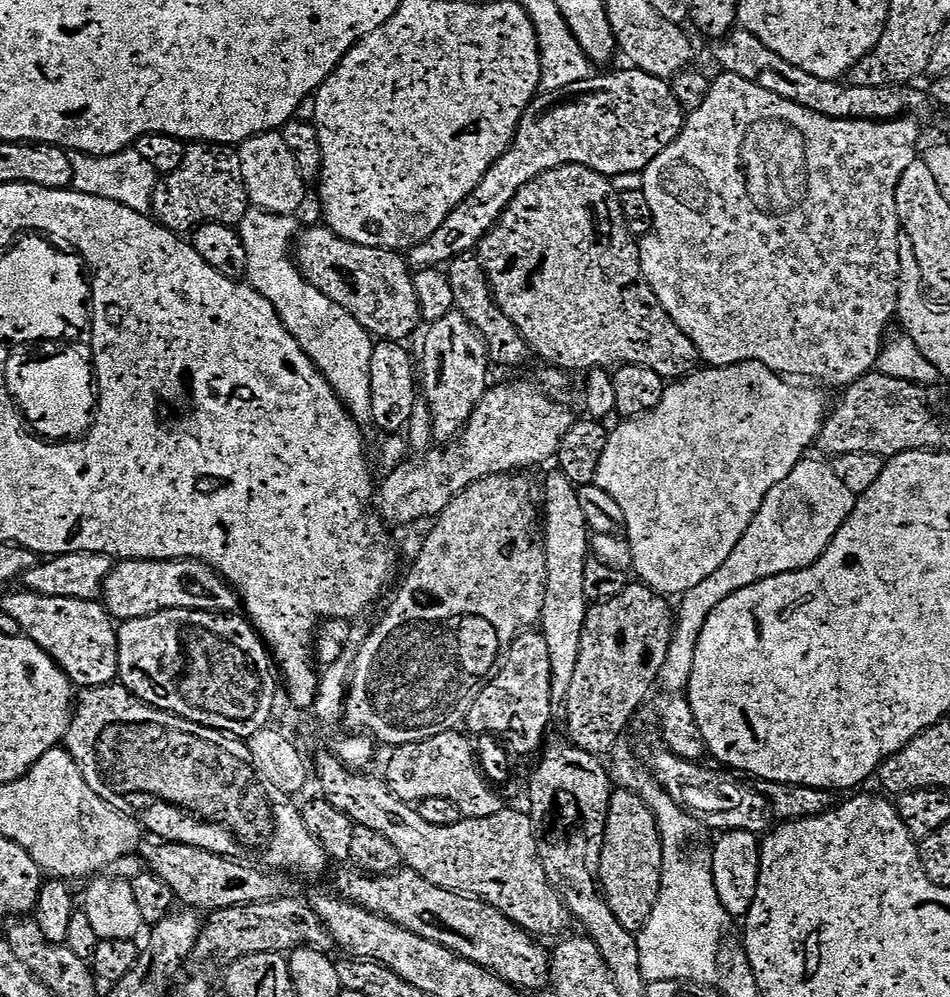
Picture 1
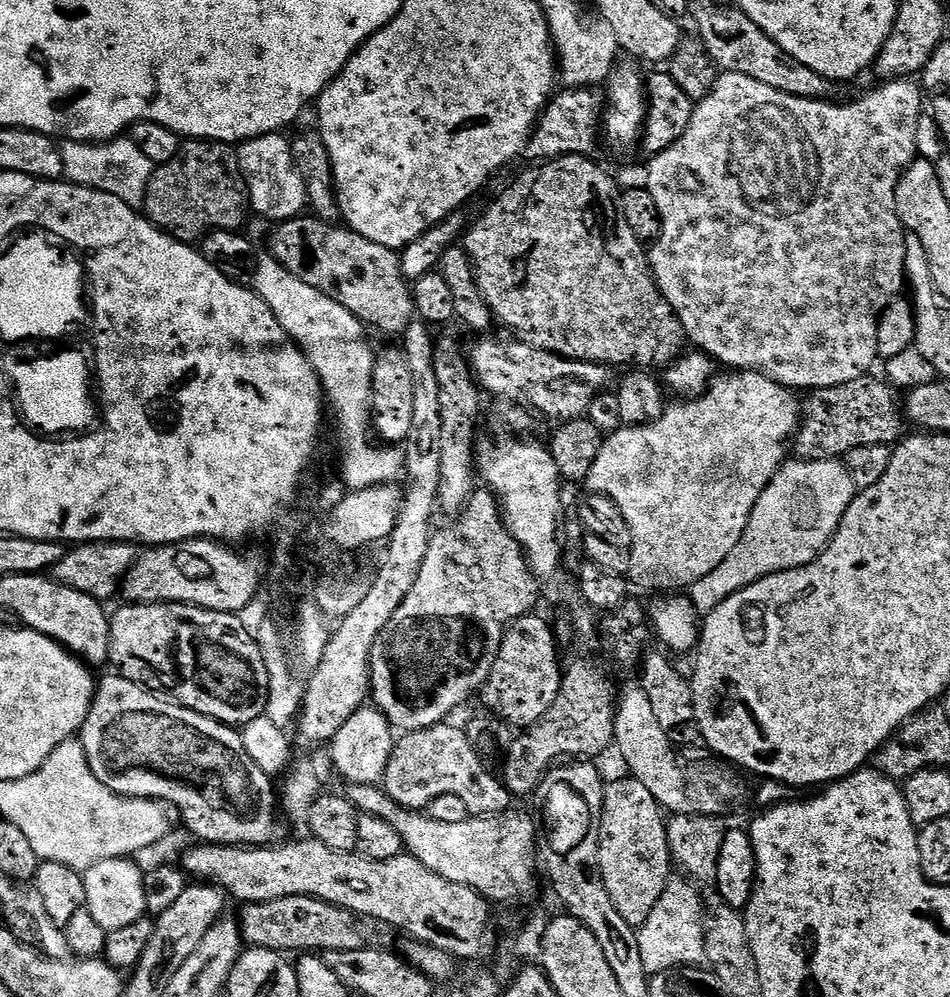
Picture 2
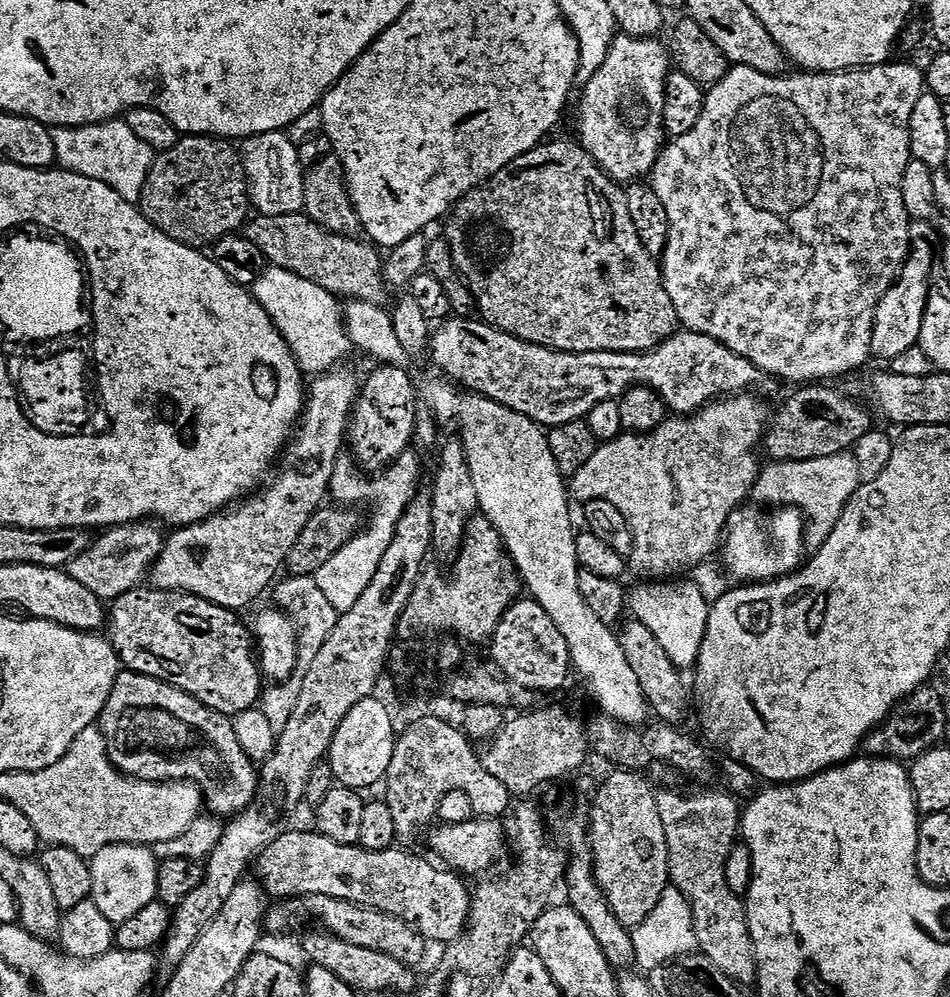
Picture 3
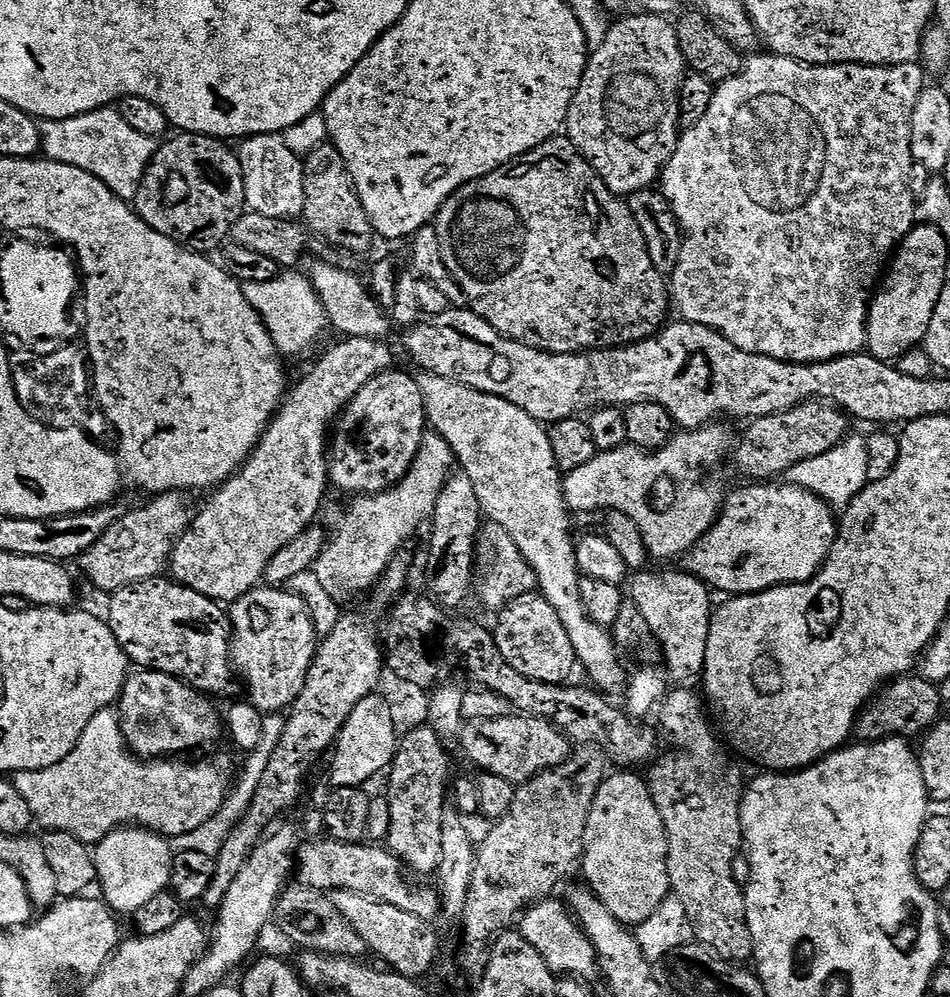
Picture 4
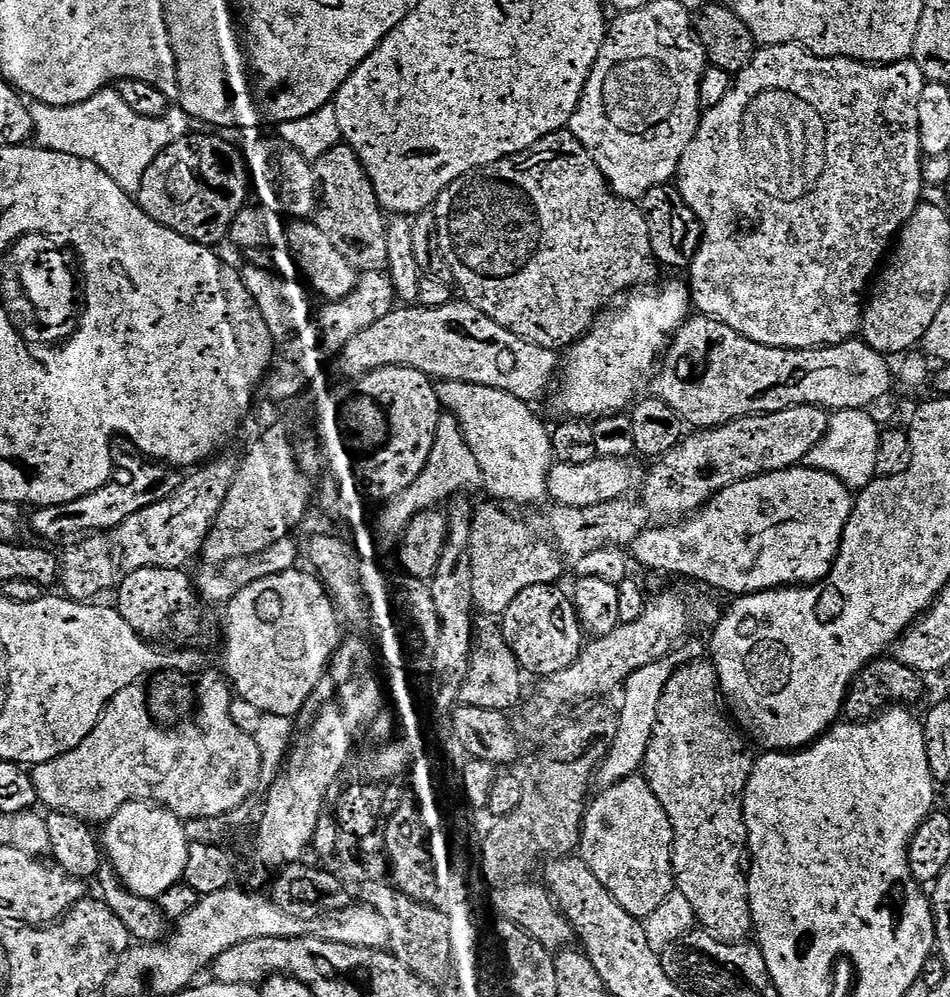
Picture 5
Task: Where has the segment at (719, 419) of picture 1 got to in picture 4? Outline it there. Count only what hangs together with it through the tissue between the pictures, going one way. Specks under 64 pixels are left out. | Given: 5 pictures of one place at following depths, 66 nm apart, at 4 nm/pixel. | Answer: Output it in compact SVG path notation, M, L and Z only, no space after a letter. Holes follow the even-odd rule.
M713 422L704 425L703 428L681 431L673 435L665 448L657 448L655 451L635 446L615 448L609 452L597 451L596 457L586 462L586 466L578 466L578 470L563 477L564 502L573 513L620 511L638 526L651 557L657 556L660 560L672 560L675 556L676 559L683 557L685 552L690 552L711 530L726 499L726 492L723 492L714 481L700 480L704 468L716 468L727 456L729 459L733 455L734 436L732 440L732 432L724 424L727 423Z

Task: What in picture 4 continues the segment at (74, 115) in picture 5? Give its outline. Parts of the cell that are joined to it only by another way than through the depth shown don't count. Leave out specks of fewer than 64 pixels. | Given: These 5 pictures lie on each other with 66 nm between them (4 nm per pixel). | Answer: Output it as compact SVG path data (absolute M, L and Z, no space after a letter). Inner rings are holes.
M109 106L75 116L73 120L43 121L40 124L40 147L47 159L66 166L78 166L78 170L94 174L94 178L110 186L118 198L132 202L138 194L138 186L142 186L148 164L156 155L158 144L153 137L134 130L115 107Z

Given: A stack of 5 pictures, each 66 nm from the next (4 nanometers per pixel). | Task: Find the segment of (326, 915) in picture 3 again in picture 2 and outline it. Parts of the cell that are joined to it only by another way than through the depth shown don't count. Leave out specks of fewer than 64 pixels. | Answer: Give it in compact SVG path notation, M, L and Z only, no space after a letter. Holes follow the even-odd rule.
M313 896L244 904L241 909L238 915L240 934L243 943L253 948L269 948L285 954L323 954L334 950L358 950L366 944L364 932L360 929L361 921L353 913Z

